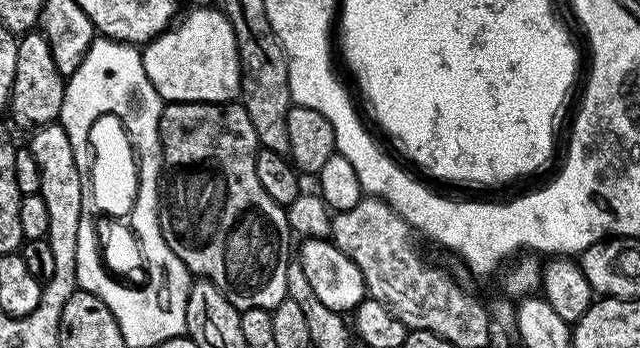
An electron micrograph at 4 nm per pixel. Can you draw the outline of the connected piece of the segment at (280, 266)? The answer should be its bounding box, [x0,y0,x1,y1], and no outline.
[157,101,291,311]

